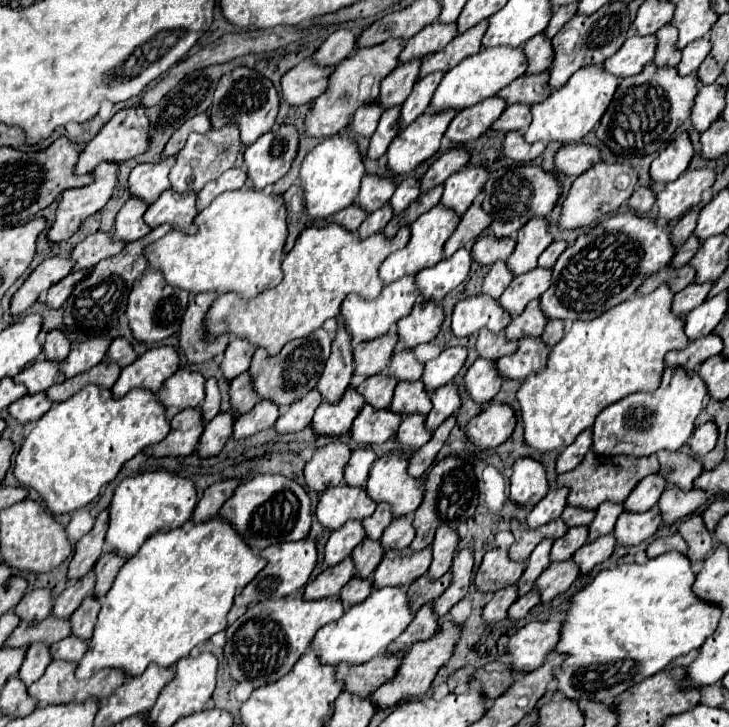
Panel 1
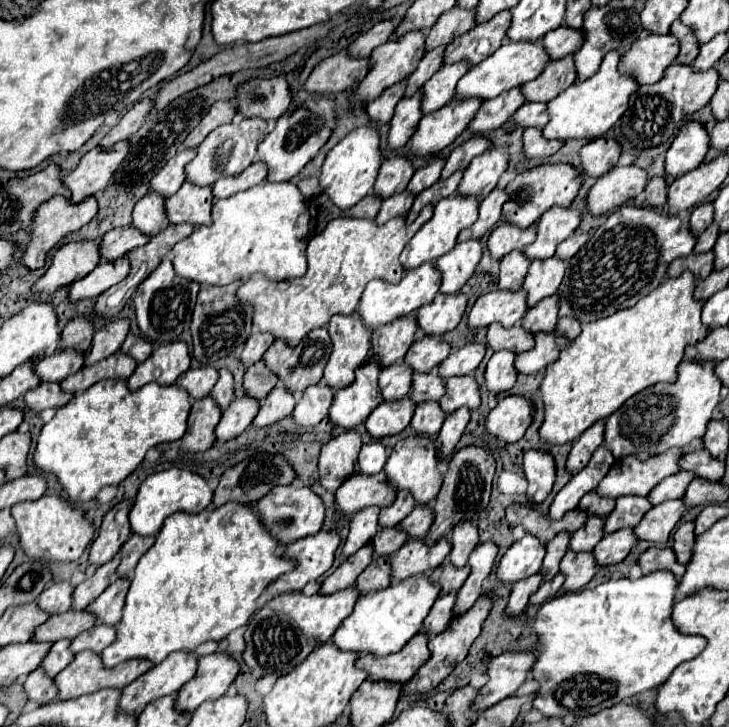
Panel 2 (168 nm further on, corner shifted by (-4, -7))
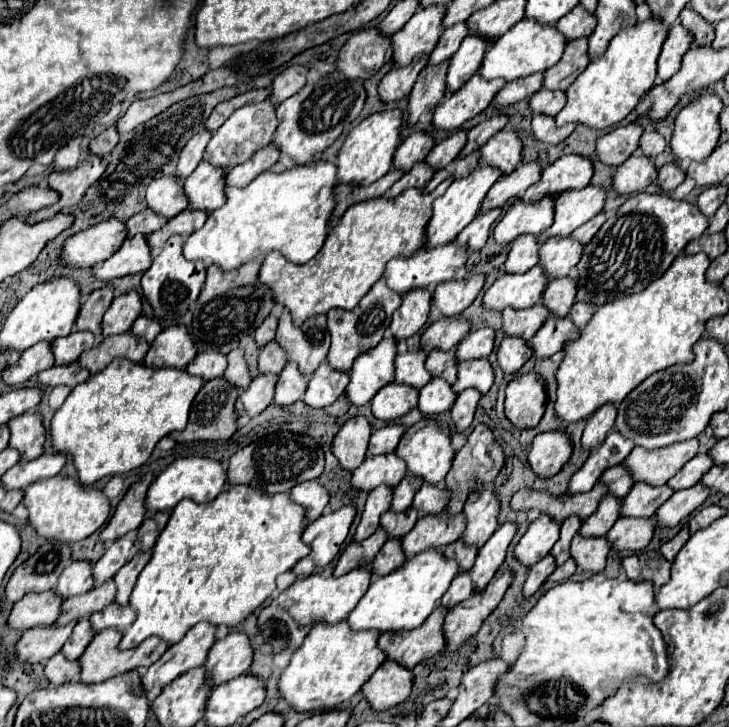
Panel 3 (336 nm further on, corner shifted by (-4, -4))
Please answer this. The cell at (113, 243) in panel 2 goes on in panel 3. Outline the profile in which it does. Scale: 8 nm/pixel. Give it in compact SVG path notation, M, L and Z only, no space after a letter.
M144 210L144 212L138 212L136 216L132 216L128 222L126 222L126 238L132 238L134 234L152 234L156 230L160 230L168 220L166 218L160 218L158 214L154 214L152 210Z

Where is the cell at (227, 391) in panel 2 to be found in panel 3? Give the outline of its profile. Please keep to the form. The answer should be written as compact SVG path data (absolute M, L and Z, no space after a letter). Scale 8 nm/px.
M232 350L228 354L228 368L226 368L224 376L230 384L238 386L240 390L244 390L250 384L250 376L248 376L248 368L246 368L246 360L244 360L242 350Z

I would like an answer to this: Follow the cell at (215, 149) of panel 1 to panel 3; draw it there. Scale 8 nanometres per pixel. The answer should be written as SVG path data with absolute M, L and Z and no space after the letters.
M258 102L258 104L248 104L248 106L242 106L240 110L236 110L226 122L222 128L218 128L214 134L212 134L212 140L208 142L206 146L206 152L204 152L204 160L218 166L218 168L234 168L246 160L250 160L254 156L256 150L260 148L266 148L270 142L272 142L272 134L278 126L278 120L276 120L276 110L270 102Z

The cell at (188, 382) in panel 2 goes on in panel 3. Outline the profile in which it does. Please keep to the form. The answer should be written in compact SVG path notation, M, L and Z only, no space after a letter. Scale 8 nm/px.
M218 352L198 354L198 356L186 366L186 372L188 372L188 374L204 378L204 382L222 376L224 370L226 370L226 356L224 356L224 354L218 354Z

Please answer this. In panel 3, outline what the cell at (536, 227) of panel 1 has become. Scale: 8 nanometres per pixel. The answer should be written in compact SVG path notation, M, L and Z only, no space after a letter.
M586 186L578 192L562 192L554 202L554 222L552 226L542 232L540 244L548 238L556 236L570 236L578 226L594 218L604 206L606 192L598 186Z

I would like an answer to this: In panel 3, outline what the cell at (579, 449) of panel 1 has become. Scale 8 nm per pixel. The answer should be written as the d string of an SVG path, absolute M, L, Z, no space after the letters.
M606 404L600 410L596 410L586 422L586 428L582 434L582 448L596 450L604 442L608 432L612 430L614 420L616 420L616 408L614 406Z

